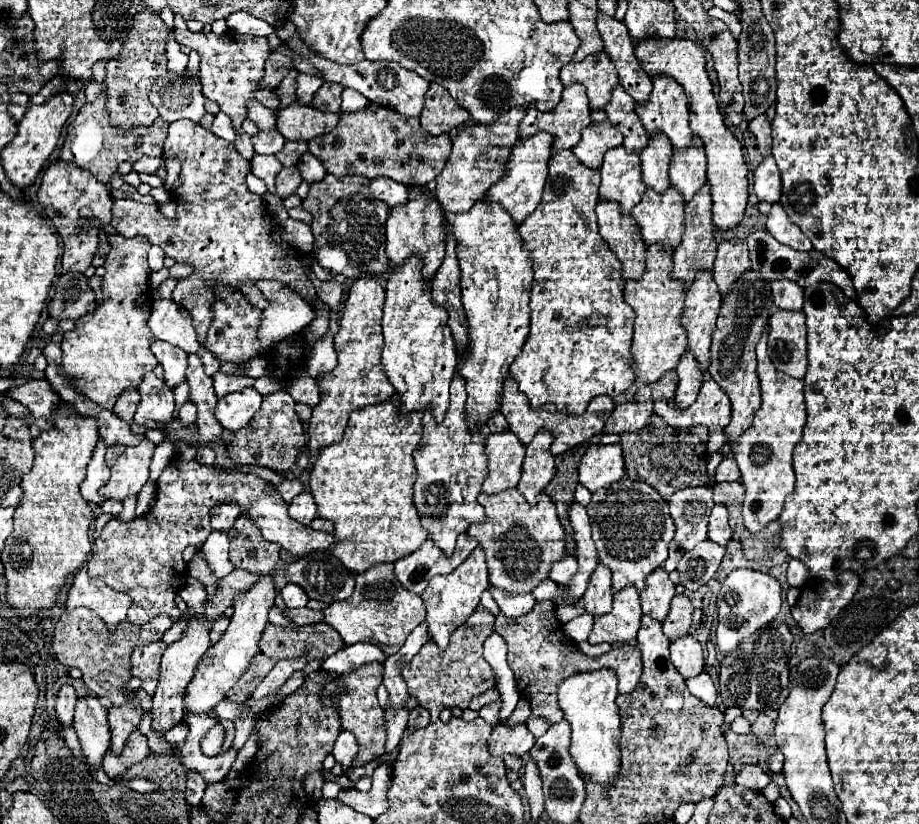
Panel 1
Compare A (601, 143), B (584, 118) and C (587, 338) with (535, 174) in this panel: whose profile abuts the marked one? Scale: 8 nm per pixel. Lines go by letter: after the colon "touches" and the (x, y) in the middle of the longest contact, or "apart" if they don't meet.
A: apart
B: touches (537, 133)
C: touches (541, 193)

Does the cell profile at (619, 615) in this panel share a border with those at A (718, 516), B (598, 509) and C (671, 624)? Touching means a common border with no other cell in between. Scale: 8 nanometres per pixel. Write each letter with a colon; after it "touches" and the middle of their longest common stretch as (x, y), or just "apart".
A: apart
B: touches (628, 586)
C: apart

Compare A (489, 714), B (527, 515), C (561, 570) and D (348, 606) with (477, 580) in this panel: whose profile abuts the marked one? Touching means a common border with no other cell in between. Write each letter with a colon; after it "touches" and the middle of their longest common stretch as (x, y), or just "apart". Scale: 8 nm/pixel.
A: apart
B: touches (485, 563)
C: apart
D: touches (424, 607)

